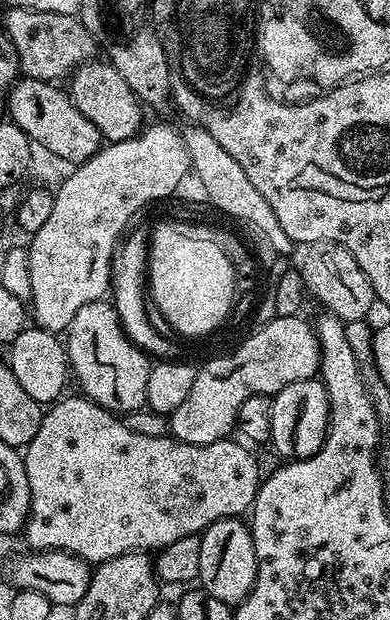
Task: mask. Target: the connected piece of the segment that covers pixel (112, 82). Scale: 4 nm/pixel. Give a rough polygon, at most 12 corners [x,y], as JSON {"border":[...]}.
{"border":[[110,61],[70,75],[71,99],[107,142],[129,140],[144,107]]}

